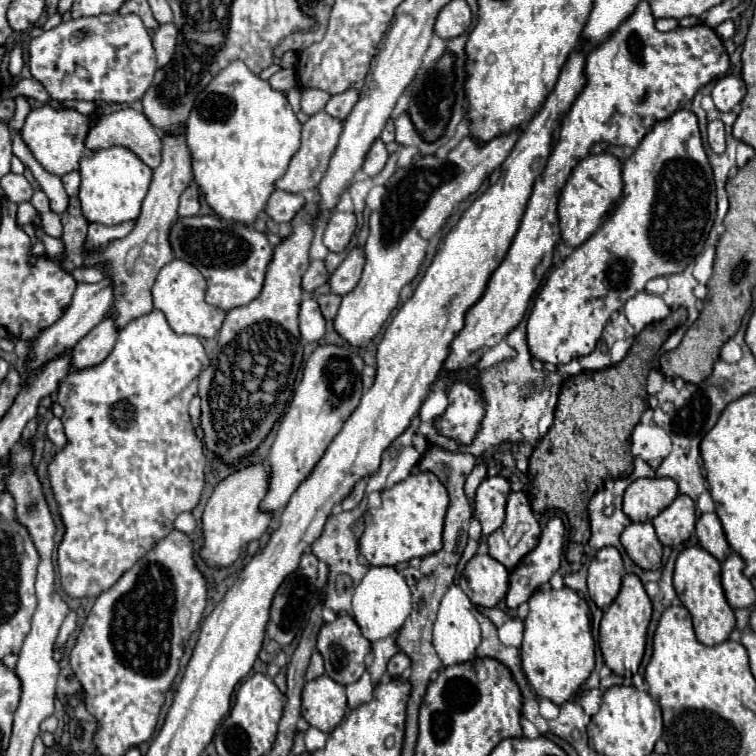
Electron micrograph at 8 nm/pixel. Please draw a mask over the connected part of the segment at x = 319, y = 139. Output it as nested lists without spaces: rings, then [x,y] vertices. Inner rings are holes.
[[[323,110],[313,114],[305,124],[303,124],[303,136],[301,136],[301,148],[299,152],[291,158],[291,164],[285,172],[283,178],[277,180],[277,188],[279,190],[285,190],[285,192],[297,192],[297,194],[303,194],[303,192],[309,192],[309,190],[315,190],[317,184],[321,182],[321,176],[325,176],[325,168],[329,166],[329,160],[337,148],[337,140],[339,140],[339,134],[341,134],[341,122],[331,118],[329,114],[325,114]]]

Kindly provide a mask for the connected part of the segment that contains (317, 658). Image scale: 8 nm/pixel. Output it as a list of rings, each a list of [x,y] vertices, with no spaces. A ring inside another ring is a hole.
[[[313,652],[311,656],[311,662],[309,662],[309,668],[307,668],[307,674],[305,674],[305,680],[315,680],[323,674],[323,658],[319,652]]]

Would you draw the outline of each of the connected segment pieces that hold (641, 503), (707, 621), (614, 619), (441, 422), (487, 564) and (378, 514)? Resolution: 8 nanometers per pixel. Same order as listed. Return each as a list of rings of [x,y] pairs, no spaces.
[[[639,478],[629,484],[623,498],[623,512],[631,522],[649,522],[665,510],[679,494],[673,478]]]
[[[701,546],[685,548],[675,562],[673,586],[683,606],[691,612],[695,636],[701,644],[715,646],[729,638],[729,634],[735,628],[735,614],[729,602],[725,600],[725,592],[721,588],[721,564],[715,556],[705,552]]]
[[[627,574],[623,578],[617,598],[603,614],[601,628],[599,628],[599,646],[603,652],[605,664],[615,674],[629,678],[638,672],[643,654],[645,654],[649,620],[651,620],[651,600],[643,588],[643,582],[635,574]]]
[[[455,380],[449,394],[449,406],[443,416],[435,422],[437,430],[449,438],[469,444],[479,430],[483,418],[483,400],[479,392],[465,380]]]
[[[477,554],[467,562],[459,586],[475,606],[493,608],[507,592],[509,572],[489,554]]]
[[[402,465],[396,468],[397,474],[394,469],[387,478],[389,485],[381,492],[383,504],[379,508],[369,508],[363,516],[365,532],[359,540],[359,552],[369,566],[397,566],[415,556],[423,558],[441,550],[443,520],[449,504],[447,490],[432,472],[418,471],[406,475],[406,465]]]

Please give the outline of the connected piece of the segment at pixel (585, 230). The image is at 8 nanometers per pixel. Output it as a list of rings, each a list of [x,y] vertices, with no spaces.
[[[597,154],[597,156],[583,158],[573,168],[565,188],[561,190],[561,198],[559,198],[561,240],[571,248],[581,246],[601,226],[609,208],[619,200],[621,190],[623,190],[621,164],[613,154]]]

